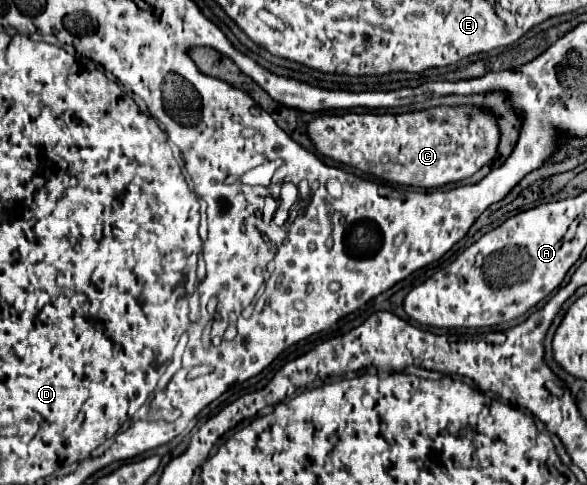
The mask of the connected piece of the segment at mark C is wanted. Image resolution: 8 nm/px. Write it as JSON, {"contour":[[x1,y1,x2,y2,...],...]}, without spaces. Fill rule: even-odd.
{"contour":[[437,106,407,114,327,114,307,124,307,136,315,144,319,154,339,164,357,168,375,178,417,188,439,188,473,176,481,166,491,162,499,142,499,130,493,112,479,110,475,106]]}

